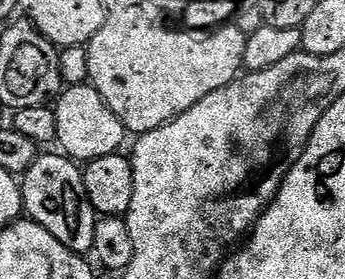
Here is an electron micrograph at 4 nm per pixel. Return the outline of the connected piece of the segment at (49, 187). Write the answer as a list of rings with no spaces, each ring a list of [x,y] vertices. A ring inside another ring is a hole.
[[[63,154],[55,155],[37,155],[30,170],[23,173],[24,212],[35,224],[50,230],[50,234],[54,234],[54,238],[58,238],[58,242],[62,242],[62,246],[71,252],[91,253],[98,215],[87,197],[84,173],[77,161]]]

